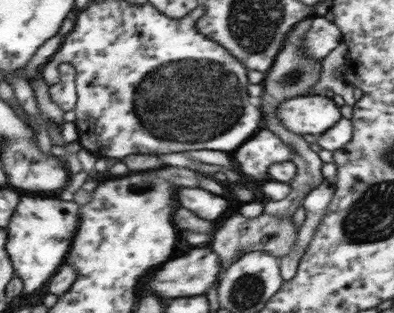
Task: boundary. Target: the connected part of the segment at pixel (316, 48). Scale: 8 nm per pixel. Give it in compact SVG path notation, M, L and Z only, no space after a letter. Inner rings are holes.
M321 17L310 20L310 27L303 35L303 45L307 54L313 56L313 60L323 60L336 49L339 40L339 30L329 20Z

